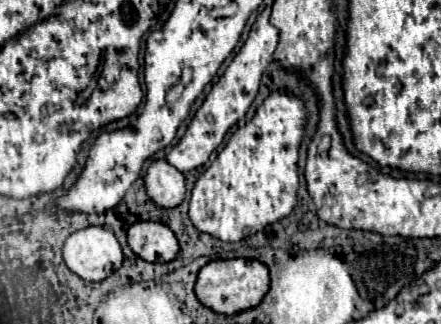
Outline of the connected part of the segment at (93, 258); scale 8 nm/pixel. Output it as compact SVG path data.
M85 227L67 237L63 259L81 279L103 281L123 265L123 251L111 229Z

